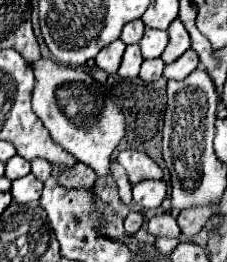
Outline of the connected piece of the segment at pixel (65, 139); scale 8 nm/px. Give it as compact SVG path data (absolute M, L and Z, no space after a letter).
M40 58L32 64L32 68L36 76L32 108L50 132L52 140L70 152L78 162L92 168L96 176L110 176L112 152L126 132L122 110L84 70L62 66L50 58Z

